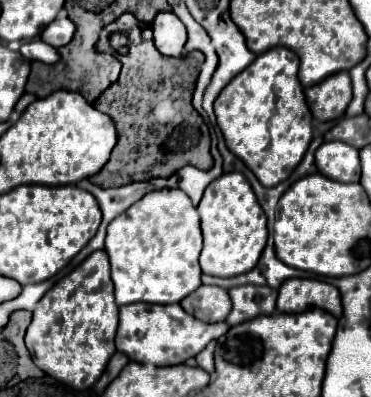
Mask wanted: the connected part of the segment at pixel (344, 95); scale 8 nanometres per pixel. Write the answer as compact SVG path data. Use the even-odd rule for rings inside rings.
M337 72L335 76L329 76L321 84L315 84L305 90L307 104L313 112L313 116L321 122L335 120L345 114L345 108L349 106L353 94L351 94L351 78L347 72Z

